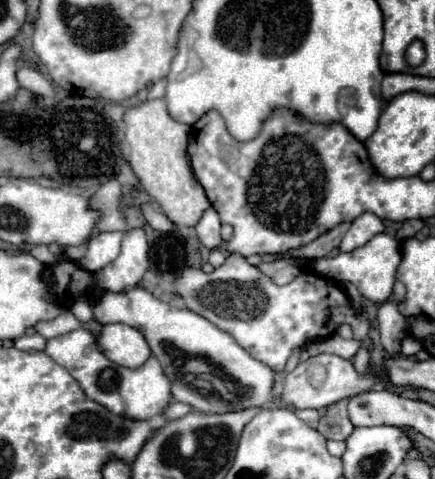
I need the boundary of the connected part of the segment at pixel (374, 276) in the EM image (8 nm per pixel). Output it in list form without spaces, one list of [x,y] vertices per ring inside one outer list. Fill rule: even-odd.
[[[378,233],[360,249],[314,261],[314,269],[322,277],[328,277],[328,279],[334,279],[340,283],[352,283],[362,293],[362,297],[366,297],[374,303],[384,303],[392,295],[392,287],[396,281],[396,269],[398,269],[400,261],[402,261],[402,243],[388,233]]]

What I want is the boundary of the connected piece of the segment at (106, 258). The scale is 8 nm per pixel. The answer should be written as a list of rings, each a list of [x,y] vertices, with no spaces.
[[[98,233],[88,241],[88,249],[86,255],[82,259],[78,259],[76,263],[86,269],[86,271],[98,271],[104,265],[108,265],[110,261],[114,261],[120,253],[120,241],[122,241],[122,233]]]

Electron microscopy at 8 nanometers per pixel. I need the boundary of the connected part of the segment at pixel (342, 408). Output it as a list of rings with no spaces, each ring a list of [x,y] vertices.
[[[346,399],[330,405],[328,411],[326,411],[326,415],[318,423],[318,431],[326,439],[336,439],[336,441],[348,439],[350,433],[352,433],[352,429],[354,427],[352,427],[352,423],[348,419],[348,413],[346,413]]]

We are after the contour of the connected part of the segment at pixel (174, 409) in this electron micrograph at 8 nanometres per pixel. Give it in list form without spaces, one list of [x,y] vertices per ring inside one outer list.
[[[172,401],[172,403],[164,409],[162,419],[168,421],[168,417],[184,417],[184,413],[190,413],[190,411],[192,411],[190,405],[186,405],[186,403],[178,403],[178,401]]]

